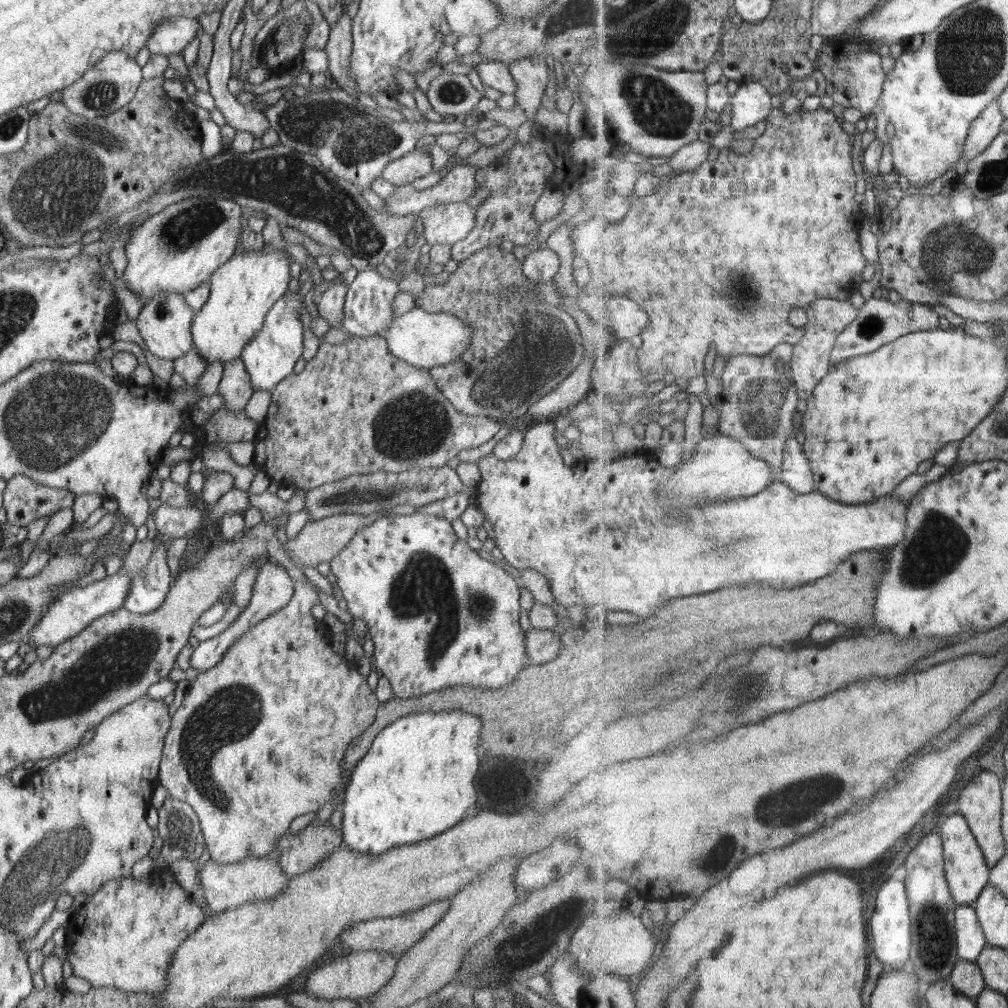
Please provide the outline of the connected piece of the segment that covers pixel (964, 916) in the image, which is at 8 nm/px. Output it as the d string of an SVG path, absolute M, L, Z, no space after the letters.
M975 904L961 905L957 910L959 951L964 959L977 961L991 944Z

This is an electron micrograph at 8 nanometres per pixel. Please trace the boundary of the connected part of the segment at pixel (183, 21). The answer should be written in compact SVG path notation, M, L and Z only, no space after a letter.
M171 16L156 24L152 36L148 37L146 47L152 55L181 54L202 29L198 18Z

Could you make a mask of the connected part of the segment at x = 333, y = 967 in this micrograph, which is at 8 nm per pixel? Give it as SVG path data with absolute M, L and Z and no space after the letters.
M386 950L382 951L352 951L352 953L348 954L348 956L344 956L344 958L338 958L338 960L334 960L334 962L330 962L330 964L326 964L326 966L322 966L322 968L318 968L318 970L314 970L310 976L308 976L308 982L306 982L306 992L308 994L314 994L314 996L328 996L328 998L338 998L338 1000L342 1000L345 998L355 998L355 1000L362 1000L367 999L370 996L374 996L376 993L378 993L385 984L388 984L388 981L393 977L393 974L395 973L395 968L397 965L397 961L400 958L396 958L396 955L400 954L394 954L394 952L386 952Z

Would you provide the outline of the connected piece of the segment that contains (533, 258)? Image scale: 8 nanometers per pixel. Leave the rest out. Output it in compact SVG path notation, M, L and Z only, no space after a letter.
M540 248L537 252L530 253L522 262L522 274L528 280L549 283L556 277L560 262L556 252Z

